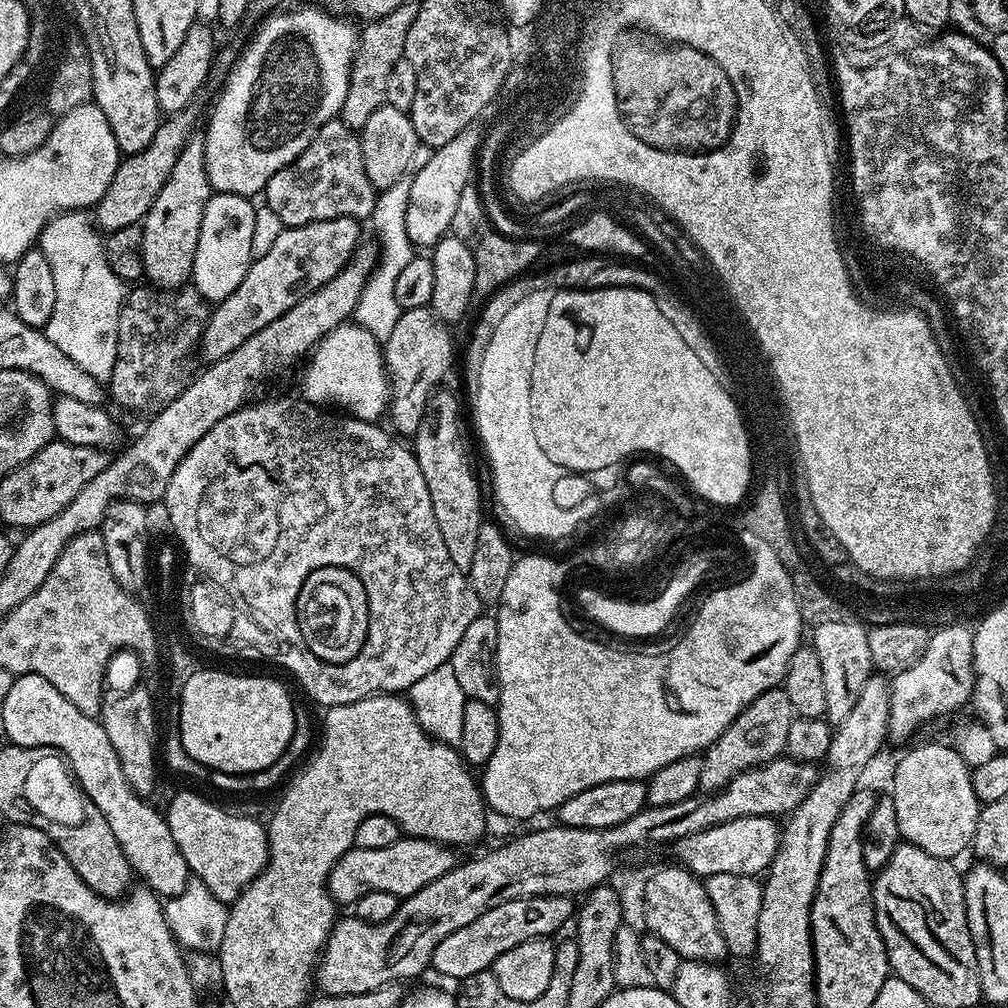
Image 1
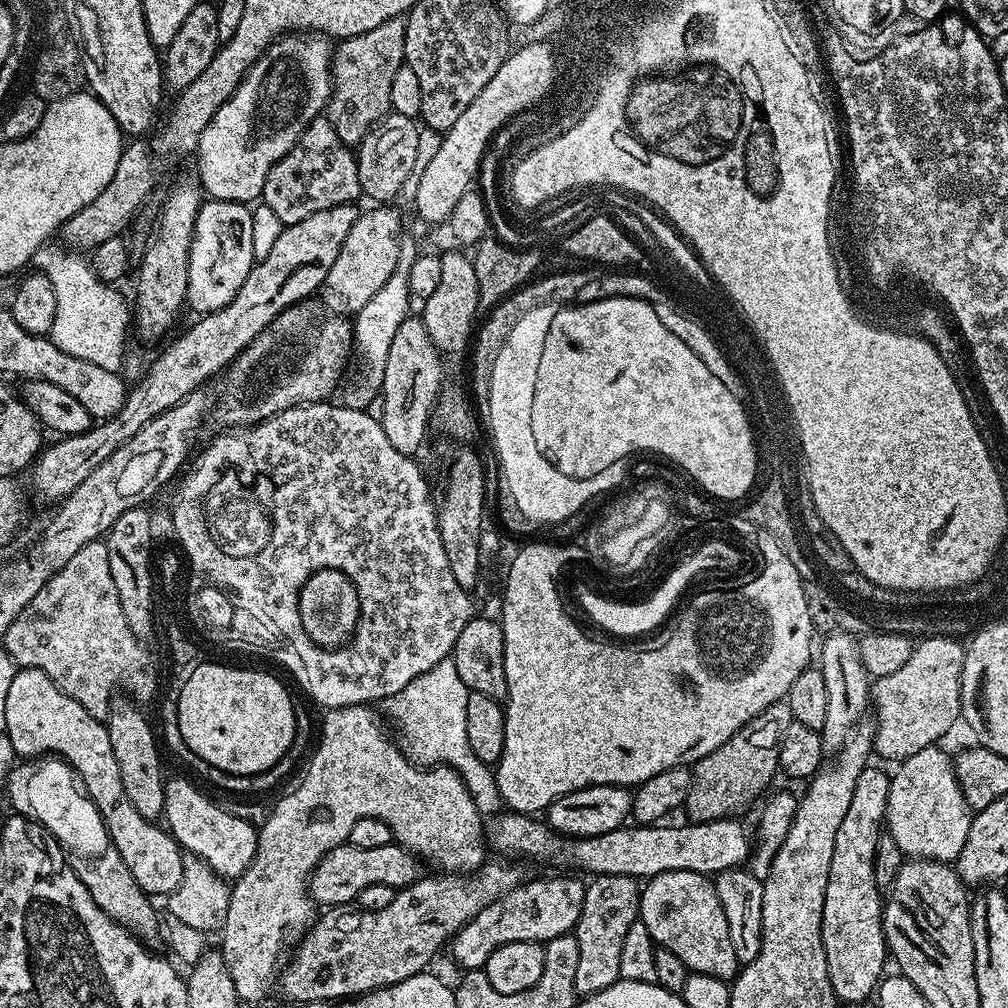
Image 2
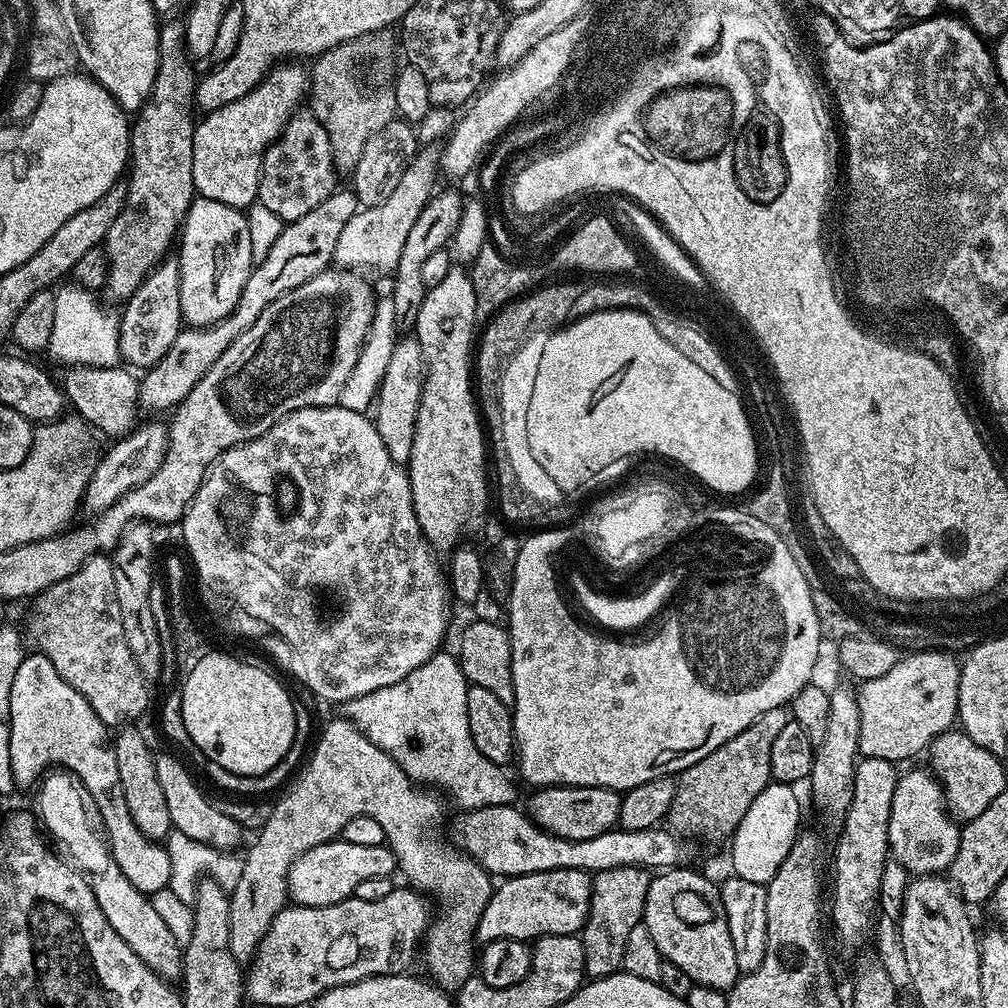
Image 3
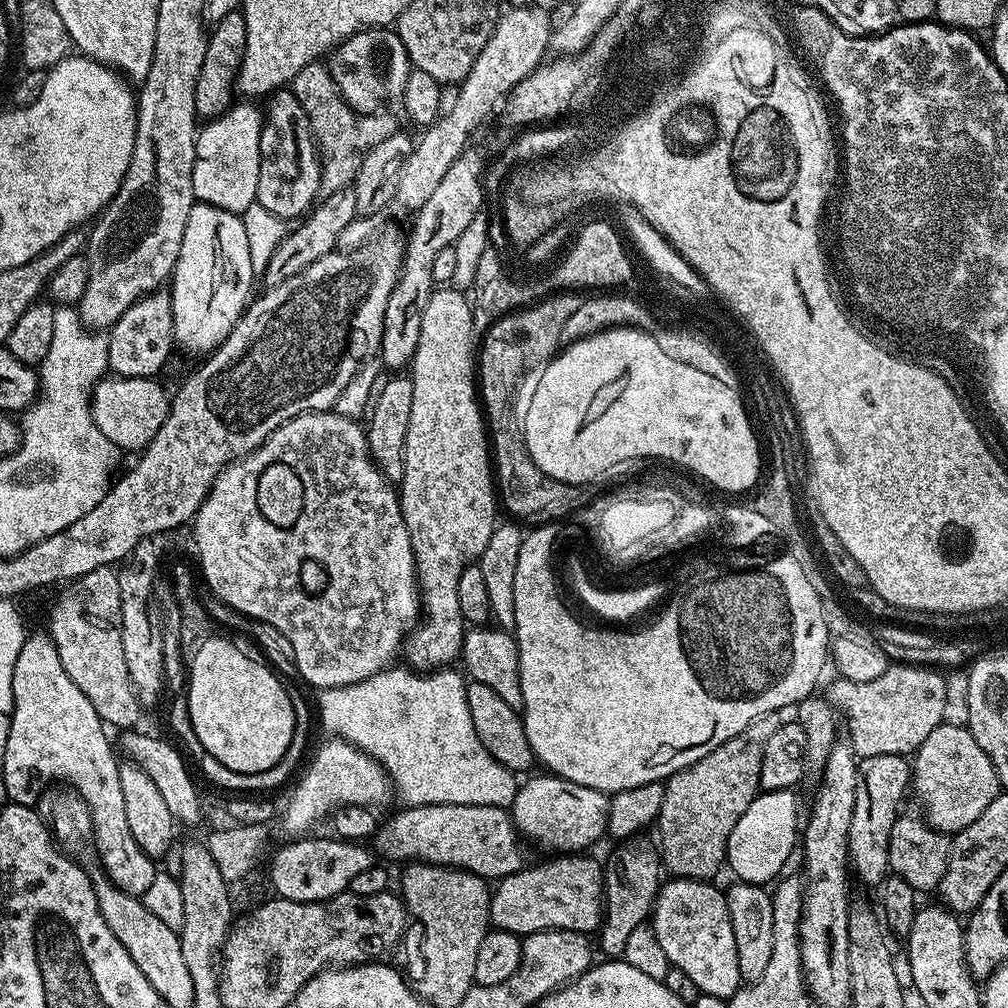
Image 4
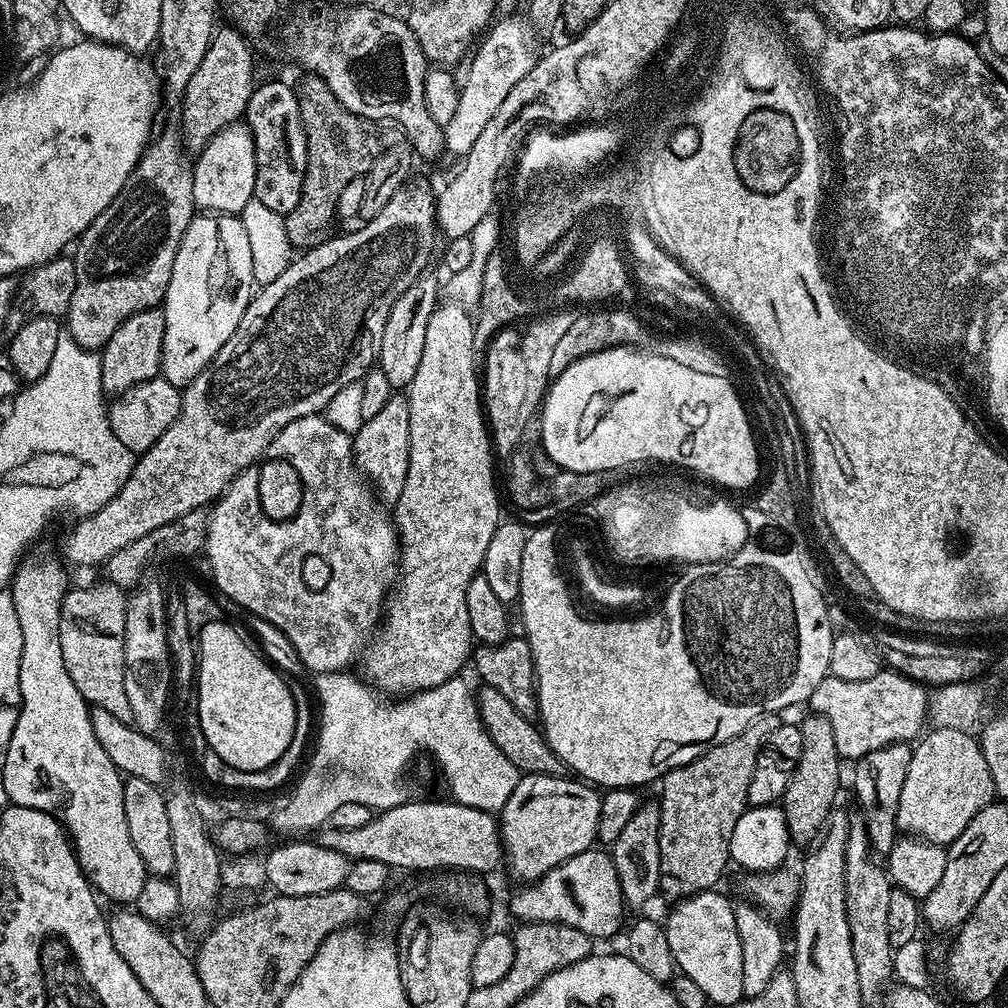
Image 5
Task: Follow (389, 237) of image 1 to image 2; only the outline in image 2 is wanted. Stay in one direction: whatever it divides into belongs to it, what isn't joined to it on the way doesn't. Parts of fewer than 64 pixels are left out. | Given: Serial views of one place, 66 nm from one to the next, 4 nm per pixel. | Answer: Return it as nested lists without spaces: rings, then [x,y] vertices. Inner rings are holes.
[[[407,238],[401,239],[396,272],[390,274],[390,278],[386,278],[386,282],[378,290],[378,294],[374,294],[374,298],[370,298],[370,302],[366,302],[366,306],[362,306],[362,310],[355,313],[356,324],[351,325],[351,330],[355,351],[357,353],[360,351],[360,385],[357,388],[345,390],[344,400],[342,399],[343,407],[368,410],[377,403],[382,378],[386,374],[386,357],[390,354],[390,341],[394,338],[398,326],[402,326],[402,322],[410,315],[408,275],[410,274],[410,266],[415,262],[417,255],[418,249]]]

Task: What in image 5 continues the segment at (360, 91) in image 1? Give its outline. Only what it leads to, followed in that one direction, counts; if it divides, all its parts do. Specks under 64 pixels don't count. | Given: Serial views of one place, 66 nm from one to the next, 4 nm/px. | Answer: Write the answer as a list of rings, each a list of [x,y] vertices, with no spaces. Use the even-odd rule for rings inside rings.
[[[308,74],[303,78],[301,84],[295,85],[295,90],[298,110],[302,110],[302,126],[306,130],[306,178],[298,206],[284,217],[286,234],[296,250],[307,250],[320,243],[329,231],[328,223],[337,219],[336,207],[343,188],[354,182],[354,178],[367,177],[377,158],[402,140],[400,129],[391,123],[367,120],[346,110],[320,76]]]

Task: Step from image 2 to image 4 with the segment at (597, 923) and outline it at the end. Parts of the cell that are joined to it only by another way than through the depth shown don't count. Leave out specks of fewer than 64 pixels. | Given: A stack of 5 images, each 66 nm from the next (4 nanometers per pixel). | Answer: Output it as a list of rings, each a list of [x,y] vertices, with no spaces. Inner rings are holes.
[[[634,843],[619,845],[614,860],[604,868],[604,919],[598,930],[598,946],[610,958],[623,955],[631,931],[649,919],[662,883],[662,864],[657,851]]]

